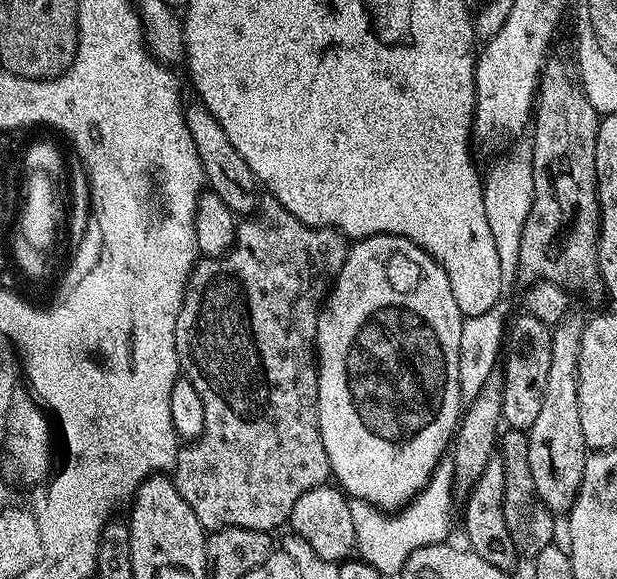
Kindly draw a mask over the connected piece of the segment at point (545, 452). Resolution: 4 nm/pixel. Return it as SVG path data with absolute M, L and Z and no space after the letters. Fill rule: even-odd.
M568 316L552 330L552 368L548 368L548 385L544 388L544 404L540 404L540 412L536 416L536 424L532 424L532 428L528 431L530 439L528 440L528 468L532 468L532 480L536 483L536 492L540 496L540 500L552 512L569 511L574 501L578 498L580 492L580 484L584 480L584 464L586 463L586 455L588 447L584 440L584 432L580 429L580 396L578 395L578 357L580 356L580 342L582 340L582 329L584 327L583 319Z

